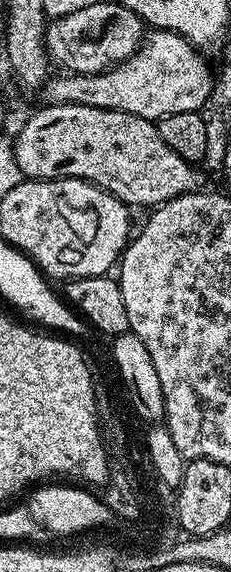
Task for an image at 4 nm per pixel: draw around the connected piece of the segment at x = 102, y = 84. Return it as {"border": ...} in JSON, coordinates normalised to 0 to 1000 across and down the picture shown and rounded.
{"border":[[[658,49],[615,79],[554,107],[494,114],[446,128],[333,128],[208,133],[182,143],[186,177],[212,184],[364,184],[524,194],[684,213],[714,201],[784,194],[866,196],[913,170],[913,121],[892,98],[745,51]]]}

